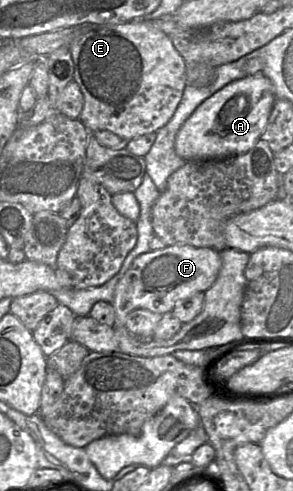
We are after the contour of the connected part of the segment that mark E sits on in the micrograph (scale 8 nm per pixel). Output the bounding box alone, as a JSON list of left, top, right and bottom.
[69,19,186,142]

